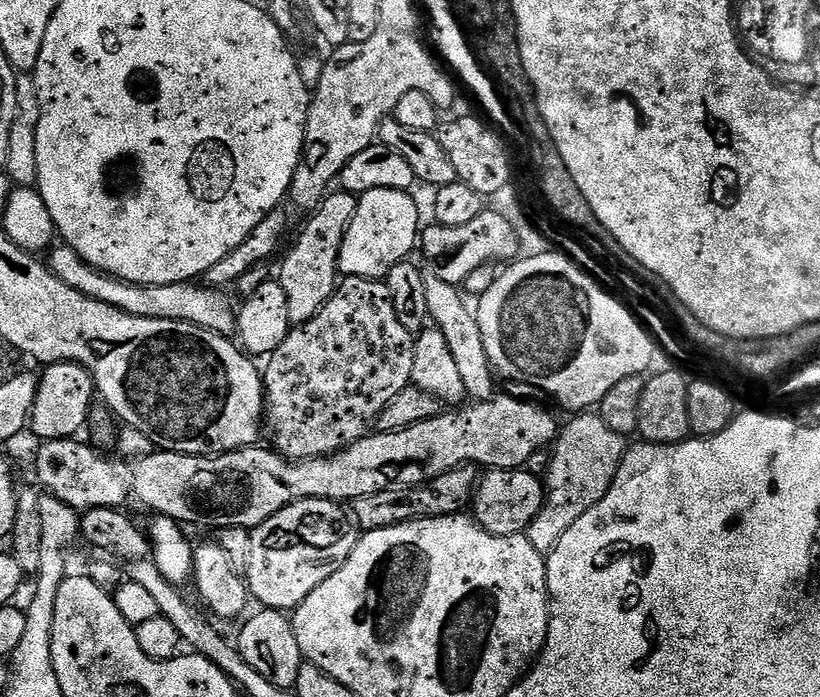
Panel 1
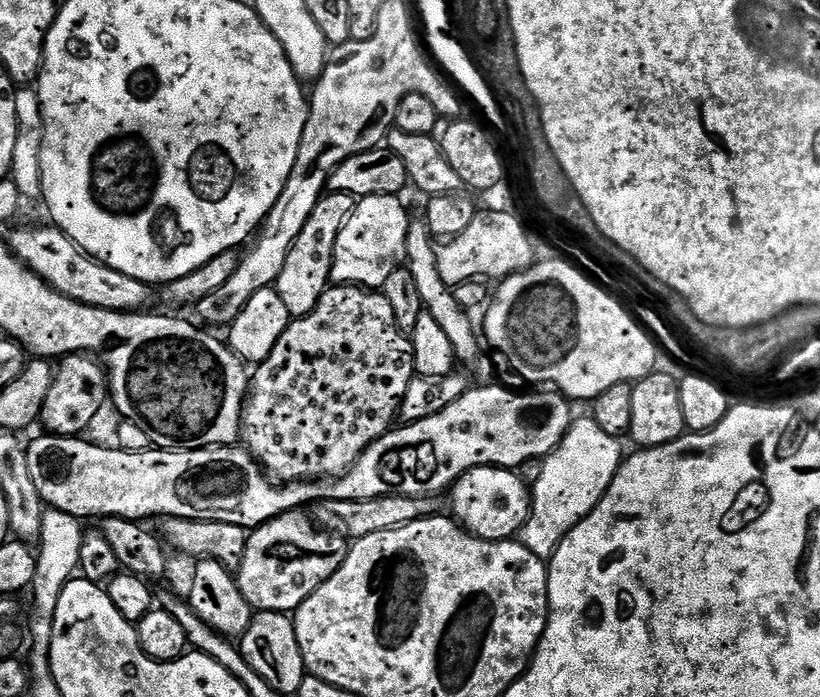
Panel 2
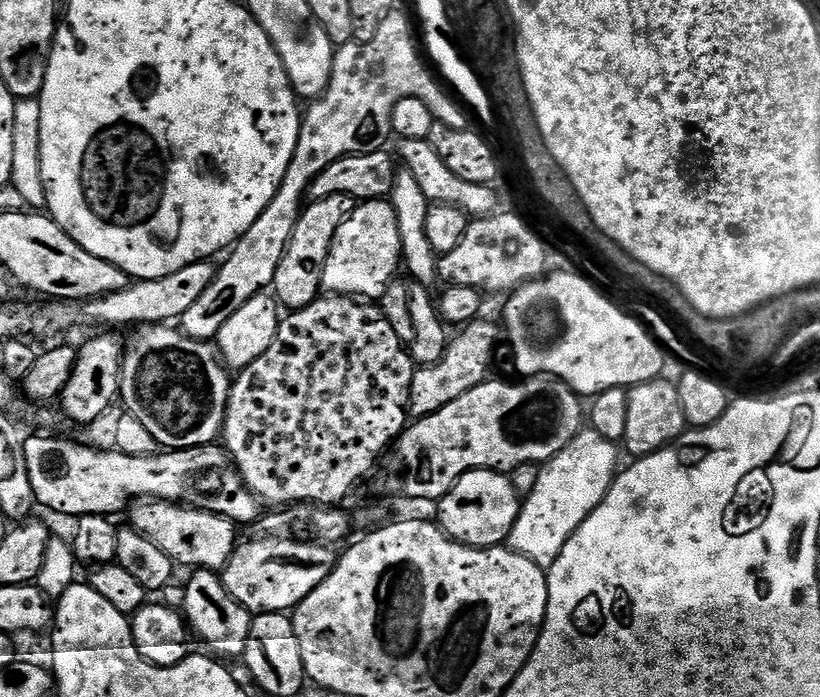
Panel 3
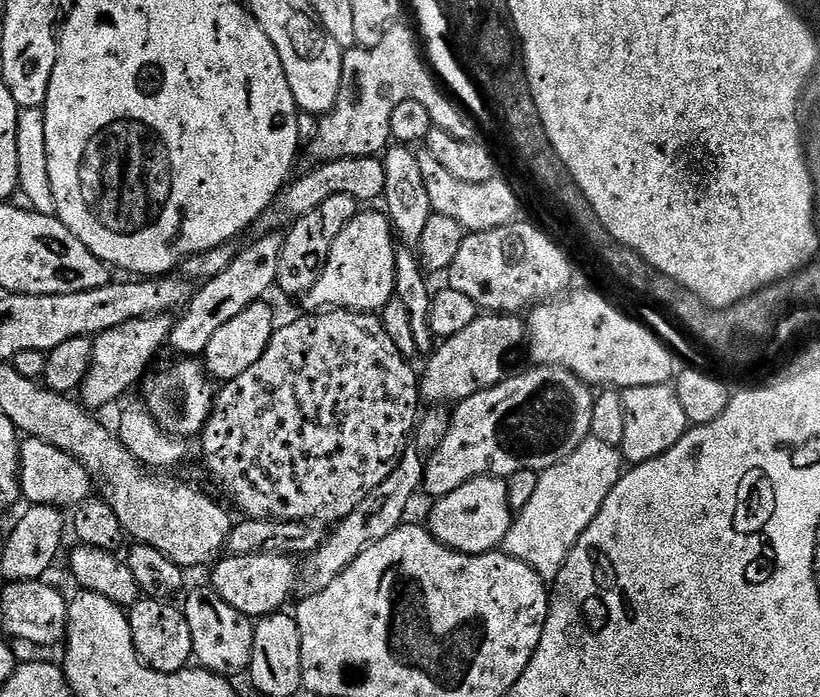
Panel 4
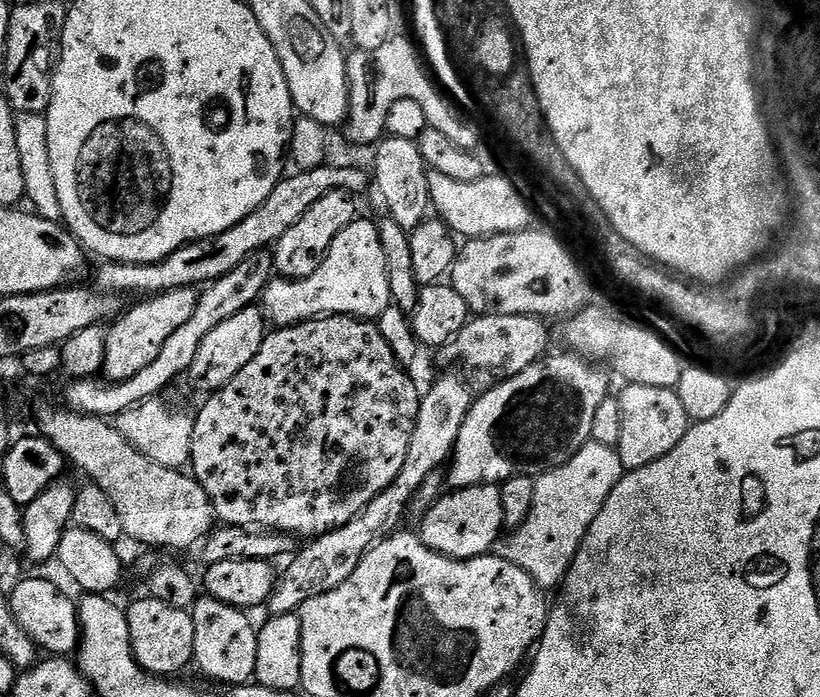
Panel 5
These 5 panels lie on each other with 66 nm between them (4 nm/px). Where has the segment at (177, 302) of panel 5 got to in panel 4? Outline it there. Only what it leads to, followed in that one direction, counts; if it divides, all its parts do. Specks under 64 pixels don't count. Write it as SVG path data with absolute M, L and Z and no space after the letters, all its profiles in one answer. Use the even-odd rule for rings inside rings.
M171 315L150 316L147 320L131 320L114 330L106 330L92 340L92 361L86 378L78 389L82 403L89 410L104 408L124 396L145 377L148 363L155 358L160 347L169 343L174 320Z

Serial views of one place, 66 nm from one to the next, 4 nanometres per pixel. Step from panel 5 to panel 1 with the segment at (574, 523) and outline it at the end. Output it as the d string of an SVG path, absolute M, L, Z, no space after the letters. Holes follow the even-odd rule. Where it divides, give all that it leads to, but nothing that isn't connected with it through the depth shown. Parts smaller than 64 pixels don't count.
M576 414L571 419L572 421L565 428L563 425L559 429L554 447L551 449L551 452L553 451L552 461L548 464L546 495L542 510L537 514L536 521L526 529L530 546L534 546L534 550L545 554L553 552L558 546L562 534L566 534L566 530L570 530L570 526L574 526L574 522L578 522L578 518L582 518L582 514L586 514L586 510L593 508L604 497L606 490L610 490L616 468L620 465L620 459L624 457L626 451L625 437L614 434L614 430L610 430L610 426L606 426L606 422L602 422L599 414Z

